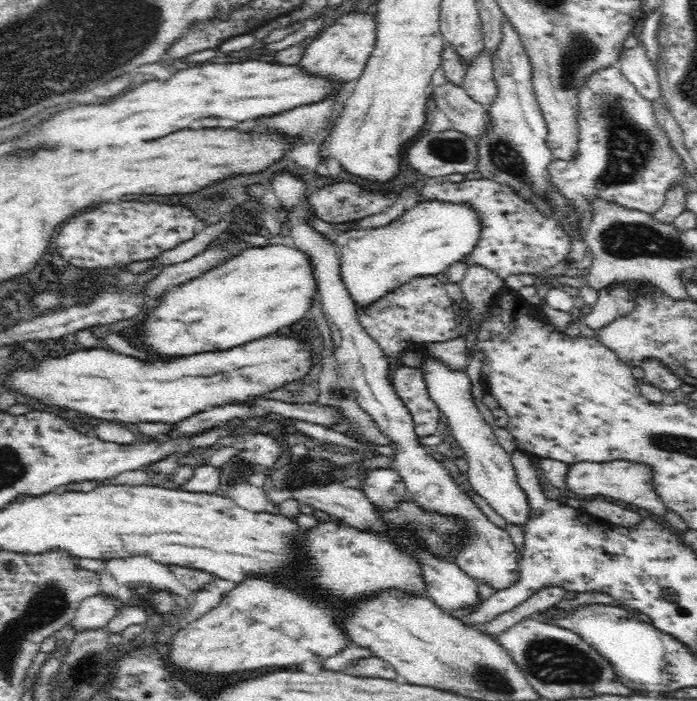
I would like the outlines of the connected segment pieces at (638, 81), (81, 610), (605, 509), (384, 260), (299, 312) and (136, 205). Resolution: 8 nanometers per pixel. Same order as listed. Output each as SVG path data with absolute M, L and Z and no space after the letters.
M639 43L635 48L623 49L616 66L620 67L624 77L628 78L646 100L659 100L661 90L658 71L642 44Z
M97 595L90 598L84 598L74 614L74 618L68 622L69 626L83 631L86 629L104 629L109 620L114 618L125 608L124 602L114 597L106 598L106 596Z
M570 497L566 499L564 503L577 508L583 513L598 516L614 527L632 527L638 525L642 520L641 516L636 512L610 503L603 498L584 501L576 497Z
M422 201L385 226L354 229L335 239L339 278L357 310L368 306L412 277L435 276L466 256L479 235L477 214L470 206Z
M267 244L262 247L250 246L246 248L246 250L240 252L240 254L238 254L237 256L228 258L226 261L222 261L222 264L218 264L215 265L214 268L207 269L206 272L200 273L199 276L191 277L190 282L188 282L187 280L182 281L182 286L178 286L178 288L174 288L174 290L169 290L169 288L166 289L166 296L164 296L164 298L162 298L162 300L160 300L160 302L156 304L156 308L152 308L152 310L148 312L148 318L146 318L146 320L142 322L142 326L138 328L138 332L136 332L138 336L134 336L134 338L132 338L132 336L128 336L128 342L132 342L132 340L134 340L134 342L140 342L140 344L146 344L146 348L150 348L150 350L154 350L154 352L160 352L160 354L168 354L168 356L175 356L175 357L190 356L193 354L198 354L200 352L214 352L215 350L234 348L235 345L246 344L246 342L252 342L254 340L258 340L262 338L262 336L266 336L267 333L272 333L276 329L282 327L284 324L287 324L288 321L295 320L296 317L306 316L307 314L312 315L312 313L308 313L308 310L310 310L310 306L312 306L312 300L314 300L314 298L317 298L317 292L315 286L316 279L314 279L314 273L312 273L312 267L310 267L310 262L307 262L306 257L307 256L304 256L303 253L298 251L296 248L288 248L288 246L284 246L284 245Z
M116 202L116 204L104 204L100 208L96 208L96 212L86 212L80 214L76 218L72 218L68 224L64 224L56 236L56 246L58 252L64 256L71 266L76 268L105 268L110 270L114 266L126 266L132 262L140 262L140 260L156 260L160 258L164 252L172 250L182 244L188 242L190 238L194 238L196 214L184 206L168 206L168 204L144 204L144 202Z

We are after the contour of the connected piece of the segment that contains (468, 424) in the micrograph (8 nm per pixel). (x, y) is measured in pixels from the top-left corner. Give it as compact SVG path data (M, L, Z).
M428 356L422 366L423 384L427 392L427 398L434 402L437 410L442 410L446 416L446 422L450 426L452 436L456 438L458 446L466 452L468 458L468 484L474 492L486 499L486 502L500 514L506 523L519 526L528 518L528 510L524 493L516 485L514 471L506 452L502 449L498 439L492 431L492 427L486 423L480 410L474 403L472 395L472 382L461 370L451 370L441 360Z

